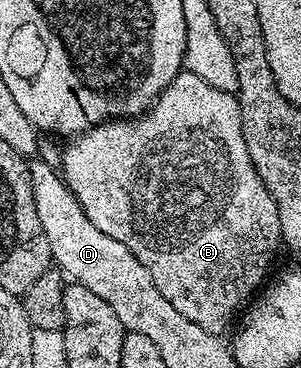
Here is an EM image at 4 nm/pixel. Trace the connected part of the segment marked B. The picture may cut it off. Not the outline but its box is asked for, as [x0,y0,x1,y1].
[60,70,282,334]

